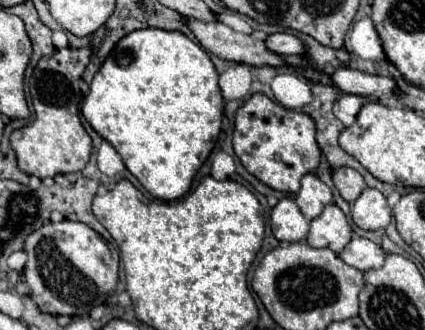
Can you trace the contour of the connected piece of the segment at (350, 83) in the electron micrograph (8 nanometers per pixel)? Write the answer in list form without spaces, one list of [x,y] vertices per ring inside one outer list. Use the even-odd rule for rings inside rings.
[[[338,68],[330,78],[330,84],[338,86],[346,94],[358,94],[358,96],[380,96],[380,94],[392,94],[396,82],[382,76],[370,76],[360,70],[352,68]]]

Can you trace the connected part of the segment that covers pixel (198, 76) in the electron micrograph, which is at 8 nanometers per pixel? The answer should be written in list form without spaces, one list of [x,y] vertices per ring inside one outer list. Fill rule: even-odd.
[[[156,28],[130,32],[114,46],[90,82],[90,92],[82,104],[82,114],[90,126],[116,148],[124,166],[154,198],[160,200],[176,200],[190,190],[194,174],[206,162],[218,140],[222,110],[224,100],[218,88],[218,74],[206,50],[182,32]]]

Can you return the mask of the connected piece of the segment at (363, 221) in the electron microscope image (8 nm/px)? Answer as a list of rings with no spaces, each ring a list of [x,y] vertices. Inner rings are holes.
[[[366,188],[352,208],[352,220],[362,230],[386,228],[392,220],[392,208],[376,188]]]

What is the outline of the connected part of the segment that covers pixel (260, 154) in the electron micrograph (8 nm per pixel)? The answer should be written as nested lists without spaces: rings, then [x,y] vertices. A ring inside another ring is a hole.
[[[252,94],[238,110],[234,118],[234,154],[242,166],[266,186],[296,194],[300,190],[300,178],[314,172],[320,164],[320,148],[316,142],[316,124],[306,112],[294,112],[272,102],[266,94]]]

